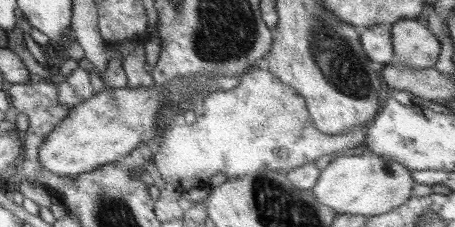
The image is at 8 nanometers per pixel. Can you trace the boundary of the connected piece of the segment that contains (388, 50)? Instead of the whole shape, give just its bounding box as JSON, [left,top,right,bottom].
[360,25,394,65]

